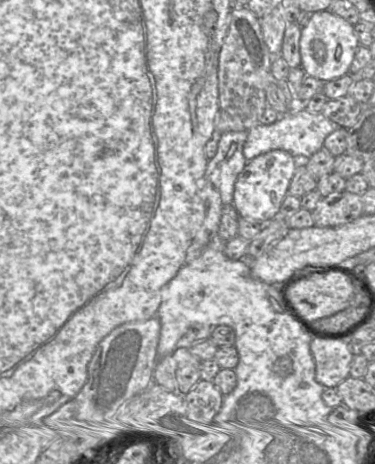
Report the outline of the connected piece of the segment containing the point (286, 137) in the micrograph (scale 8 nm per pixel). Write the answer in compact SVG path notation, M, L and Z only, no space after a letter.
M291 111L271 124L259 124L247 131L243 154L249 161L271 150L284 150L298 159L306 159L323 148L326 137L340 126L321 112Z

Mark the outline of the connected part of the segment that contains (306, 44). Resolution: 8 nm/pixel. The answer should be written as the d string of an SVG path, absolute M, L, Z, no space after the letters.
M326 9L309 14L299 41L300 67L307 76L327 82L350 72L359 41L354 25Z

